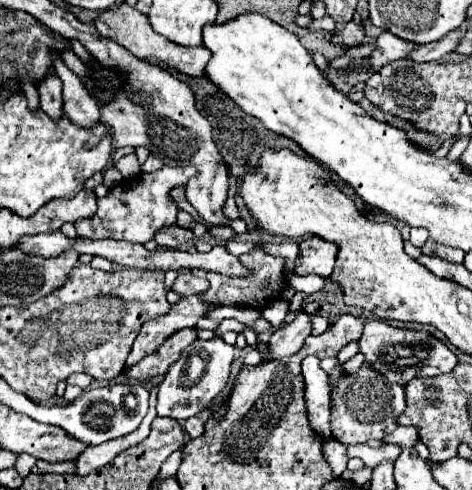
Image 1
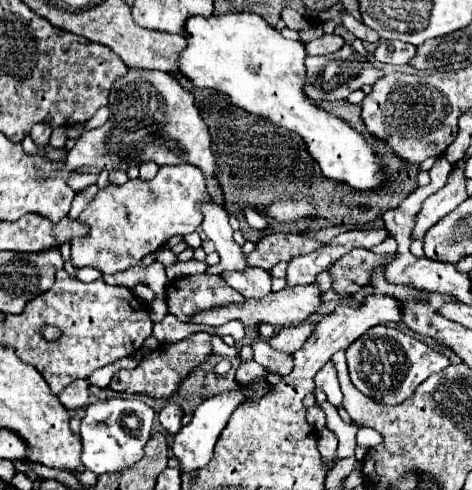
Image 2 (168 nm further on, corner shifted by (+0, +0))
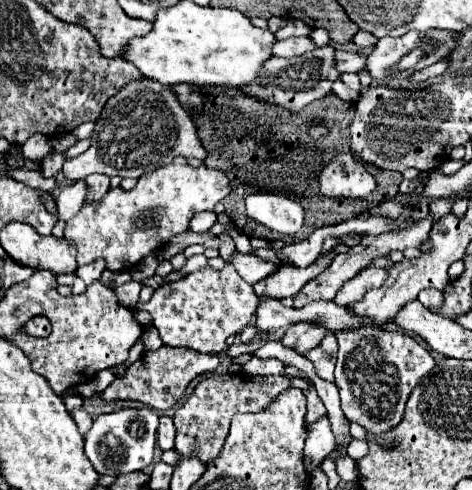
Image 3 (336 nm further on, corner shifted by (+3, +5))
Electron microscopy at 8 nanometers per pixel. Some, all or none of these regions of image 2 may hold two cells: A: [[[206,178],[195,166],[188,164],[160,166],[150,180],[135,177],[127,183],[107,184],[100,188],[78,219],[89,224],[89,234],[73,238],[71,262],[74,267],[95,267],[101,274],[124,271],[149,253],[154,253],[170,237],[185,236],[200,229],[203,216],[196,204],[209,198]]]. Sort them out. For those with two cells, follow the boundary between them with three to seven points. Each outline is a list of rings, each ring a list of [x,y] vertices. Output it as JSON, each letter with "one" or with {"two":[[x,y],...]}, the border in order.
{"A":"one"}

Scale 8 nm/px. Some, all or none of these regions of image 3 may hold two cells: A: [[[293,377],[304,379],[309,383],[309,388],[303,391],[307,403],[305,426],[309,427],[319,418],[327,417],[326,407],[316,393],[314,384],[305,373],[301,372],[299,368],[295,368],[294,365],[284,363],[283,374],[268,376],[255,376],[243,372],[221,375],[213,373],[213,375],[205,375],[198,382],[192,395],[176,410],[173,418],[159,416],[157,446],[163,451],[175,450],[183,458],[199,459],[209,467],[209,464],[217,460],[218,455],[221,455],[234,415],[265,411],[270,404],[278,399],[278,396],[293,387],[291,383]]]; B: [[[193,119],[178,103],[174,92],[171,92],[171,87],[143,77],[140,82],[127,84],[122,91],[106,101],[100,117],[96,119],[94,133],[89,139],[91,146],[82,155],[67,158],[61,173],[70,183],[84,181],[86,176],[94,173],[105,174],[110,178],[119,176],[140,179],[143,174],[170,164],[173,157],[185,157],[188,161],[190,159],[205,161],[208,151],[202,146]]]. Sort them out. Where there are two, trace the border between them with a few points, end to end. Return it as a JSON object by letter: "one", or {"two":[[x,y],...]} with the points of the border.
{"A":{"two":[[173,418],[173,426],[175,428],[173,449]]},"B":"one"}

